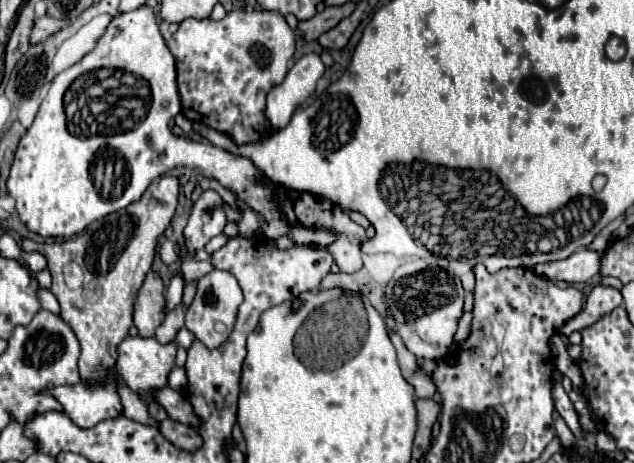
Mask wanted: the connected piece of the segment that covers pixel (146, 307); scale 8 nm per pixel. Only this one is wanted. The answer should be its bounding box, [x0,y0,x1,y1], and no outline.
[133,271,167,337]

